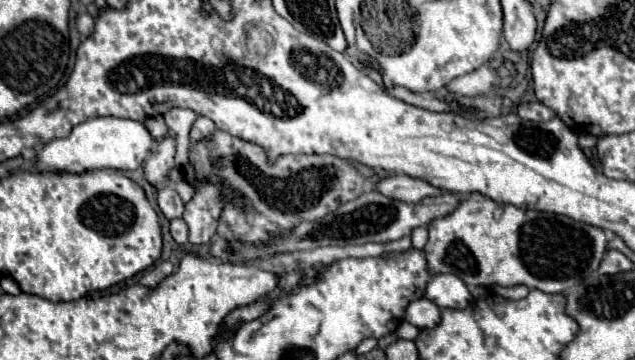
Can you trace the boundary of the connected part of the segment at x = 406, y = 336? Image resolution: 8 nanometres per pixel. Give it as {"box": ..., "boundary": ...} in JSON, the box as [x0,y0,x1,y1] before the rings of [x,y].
{"box":[397,322,419,340],"boundary":[[[401,322],[397,328],[397,338],[399,340],[415,340],[415,336],[419,334],[419,328],[409,324],[409,322]]]}

